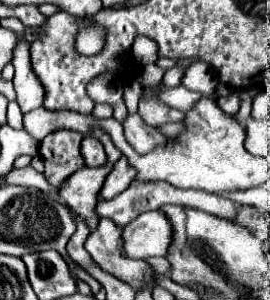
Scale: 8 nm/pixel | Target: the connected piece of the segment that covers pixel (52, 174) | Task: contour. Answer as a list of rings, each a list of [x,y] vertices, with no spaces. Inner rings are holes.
[[[58,129],[40,141],[40,155],[46,163],[44,177],[52,187],[60,189],[74,171],[86,165],[80,155],[80,141],[82,135],[70,129]]]

